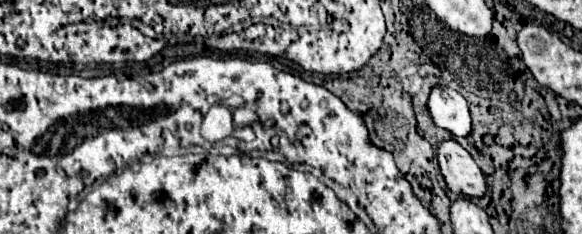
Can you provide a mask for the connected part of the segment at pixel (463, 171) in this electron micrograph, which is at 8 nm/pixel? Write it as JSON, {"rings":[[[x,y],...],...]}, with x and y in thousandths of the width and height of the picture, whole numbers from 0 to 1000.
{"rings":[[[780,594],[753,620],[753,697],[777,825],[801,842],[832,842],[835,765],[811,662]]]}

